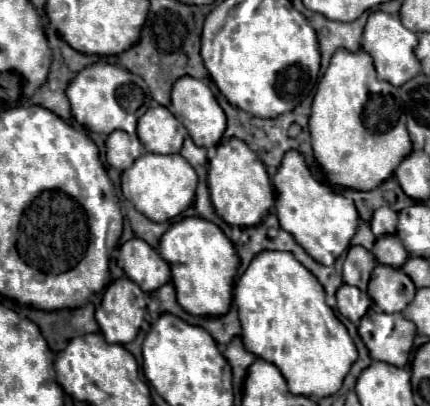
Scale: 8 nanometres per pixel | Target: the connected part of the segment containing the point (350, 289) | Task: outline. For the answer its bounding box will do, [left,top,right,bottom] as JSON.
[337,284,371,324]

